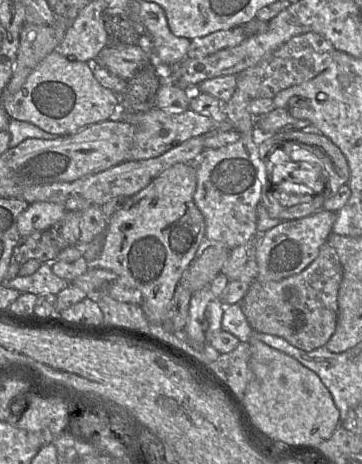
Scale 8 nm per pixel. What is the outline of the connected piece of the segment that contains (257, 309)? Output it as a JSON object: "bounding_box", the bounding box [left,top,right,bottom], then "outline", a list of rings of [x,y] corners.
{"bounding_box":[241,243,343,352],"outline":[[[324,243],[317,258],[302,272],[279,281],[253,281],[241,301],[242,310],[254,332],[284,338],[306,352],[327,344],[338,319],[338,292],[343,268],[336,250]]]}

